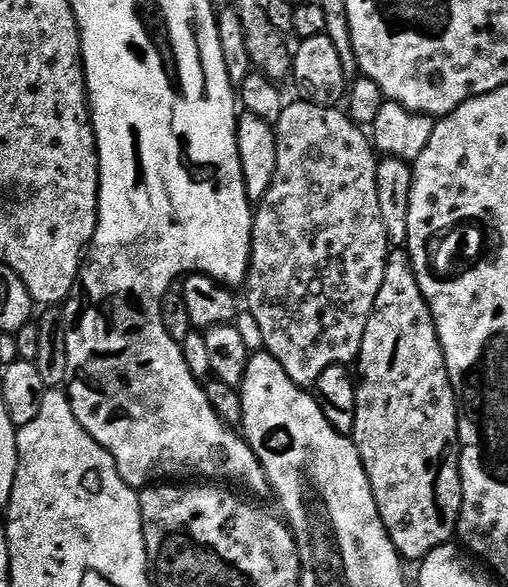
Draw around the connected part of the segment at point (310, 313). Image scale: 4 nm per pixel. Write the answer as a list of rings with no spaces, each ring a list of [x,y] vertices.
[[[282,105],[281,115],[277,117],[277,167],[271,188],[267,188],[264,198],[256,207],[253,216],[253,247],[249,261],[249,276],[243,287],[245,298],[249,301],[249,314],[261,333],[264,349],[283,366],[283,371],[296,386],[309,388],[317,383],[319,376],[332,366],[348,367],[349,362],[356,363],[361,356],[363,332],[367,332],[367,320],[371,320],[371,312],[375,308],[375,296],[379,296],[379,288],[383,288],[385,265],[389,260],[391,245],[387,230],[384,228],[382,213],[379,208],[378,189],[376,188],[376,172],[379,163],[378,155],[370,135],[357,125],[345,110],[337,106],[305,106]]]

